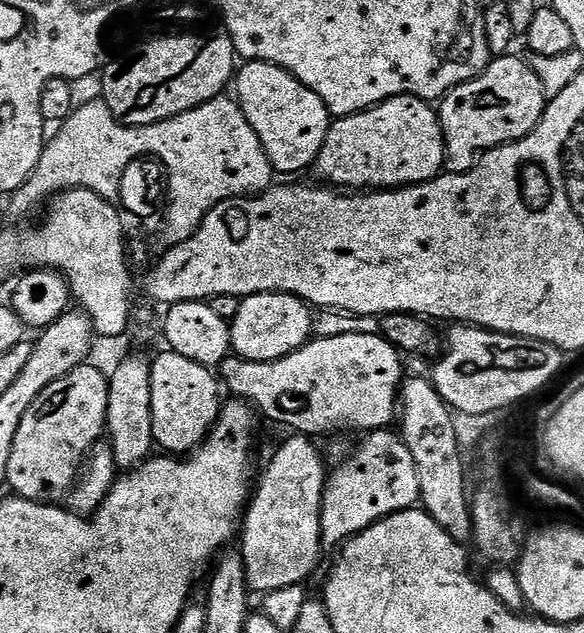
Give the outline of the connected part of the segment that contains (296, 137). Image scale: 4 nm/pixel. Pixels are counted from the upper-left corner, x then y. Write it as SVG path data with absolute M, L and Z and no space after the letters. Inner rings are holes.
M245 61L234 75L234 90L235 86L234 97L239 102L246 120L250 120L250 128L258 132L258 140L262 140L262 148L273 171L277 175L300 174L307 166L309 169L315 163L318 152L322 152L328 130L333 123L326 104L322 104L322 96L318 96L318 92L310 92L310 88L306 88L306 84L299 82L290 72L269 62Z

